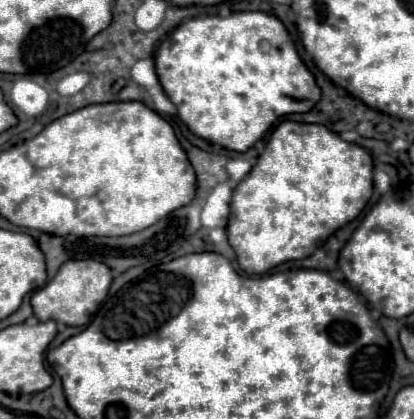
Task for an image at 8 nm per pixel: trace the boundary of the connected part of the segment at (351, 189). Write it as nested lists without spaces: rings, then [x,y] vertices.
[[[290,120],[280,122],[252,172],[234,188],[226,230],[240,268],[246,274],[264,274],[282,262],[310,256],[336,230],[360,216],[372,196],[372,170],[372,158],[362,146],[344,142],[326,126]]]

